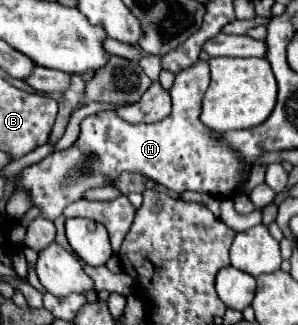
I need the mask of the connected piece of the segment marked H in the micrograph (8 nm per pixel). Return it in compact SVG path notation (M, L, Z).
M198 61L184 73L176 75L172 97L172 113L150 125L128 125L116 117L116 111L102 111L90 115L80 125L78 141L60 153L52 153L40 163L26 167L16 179L18 187L28 189L34 205L50 221L76 199L82 199L90 187L110 185L122 171L144 173L152 181L168 187L170 191L198 191L218 199L234 197L244 175L244 159L238 151L228 147L220 133L212 131L200 121L202 97L210 85L210 71L206 61Z

